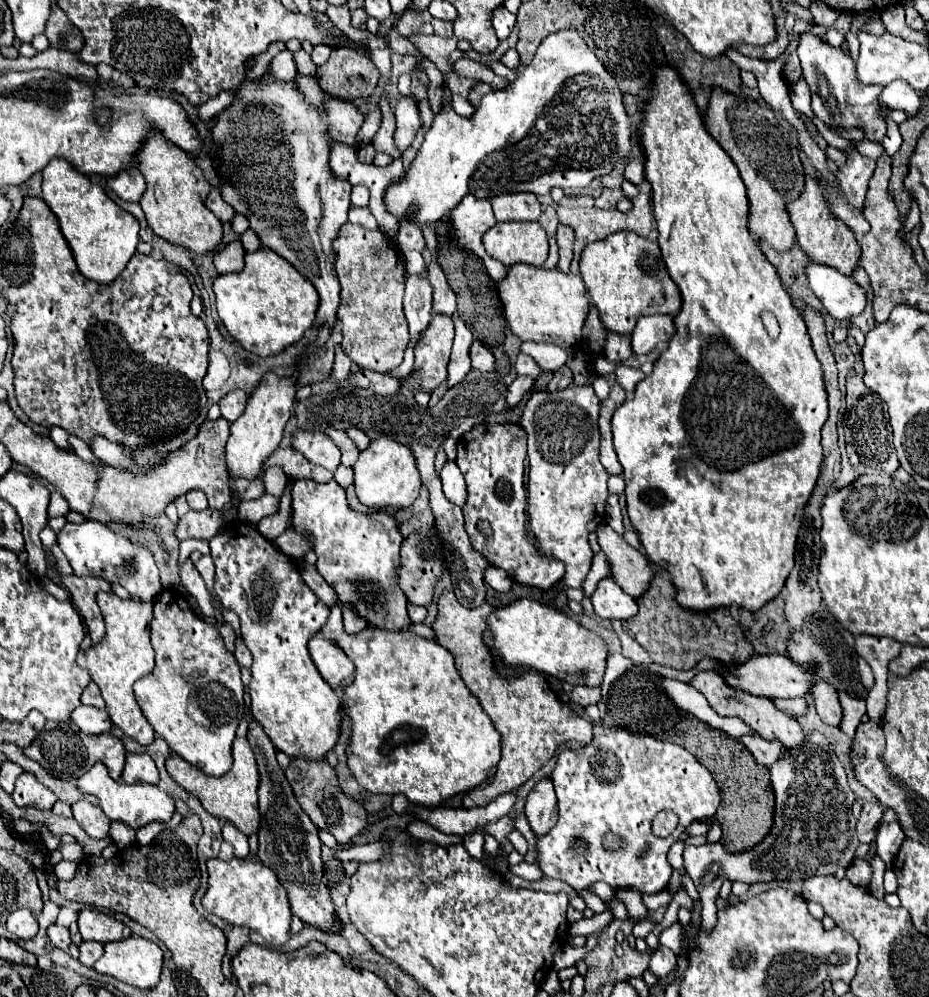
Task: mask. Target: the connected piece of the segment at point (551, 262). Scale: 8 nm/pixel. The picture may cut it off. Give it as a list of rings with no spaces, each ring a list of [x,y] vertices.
[[[551,237],[551,239],[549,239],[549,255],[547,260],[543,264],[543,268],[545,269],[556,268],[558,259],[559,259],[559,255],[558,255],[558,246],[556,243],[556,239],[555,237]]]

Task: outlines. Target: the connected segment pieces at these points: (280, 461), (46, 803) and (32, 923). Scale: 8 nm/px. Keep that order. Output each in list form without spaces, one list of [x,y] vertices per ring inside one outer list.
[[[277,449],[273,453],[271,459],[265,461],[263,469],[273,467],[273,465],[283,465],[283,469],[287,471],[289,479],[299,479],[299,477],[307,477],[307,479],[315,479],[315,481],[329,481],[333,477],[331,471],[309,463],[299,451],[295,449]]]
[[[21,773],[21,777],[15,783],[15,791],[13,791],[13,801],[17,803],[17,807],[21,809],[41,809],[41,811],[49,811],[53,807],[53,803],[57,801],[57,797],[53,795],[53,791],[49,791],[47,787],[43,787],[35,775],[31,773]]]
[[[17,909],[7,919],[7,929],[19,939],[33,939],[37,935],[37,919],[27,909]]]

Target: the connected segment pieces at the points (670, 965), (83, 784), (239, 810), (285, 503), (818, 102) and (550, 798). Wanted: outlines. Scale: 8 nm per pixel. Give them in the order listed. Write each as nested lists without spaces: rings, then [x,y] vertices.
[[[659,947],[651,953],[651,961],[649,961],[649,971],[653,971],[653,975],[661,981],[665,979],[671,971],[675,971],[677,967],[677,957],[673,951],[669,951],[667,947]]]
[[[103,763],[93,765],[83,777],[79,777],[77,789],[81,793],[95,795],[99,799],[99,807],[103,809],[103,813],[111,821],[123,821],[123,825],[131,825],[131,829],[141,829],[141,827],[145,827],[147,823],[153,823],[153,821],[165,821],[167,823],[171,819],[173,811],[175,811],[173,799],[167,793],[163,793],[159,787],[147,785],[147,783],[127,785],[123,781],[113,781]]]
[[[237,737],[233,741],[233,767],[221,777],[209,777],[205,773],[199,773],[191,763],[183,761],[183,757],[171,753],[165,761],[165,769],[171,775],[175,783],[179,783],[183,789],[193,793],[201,805],[205,807],[207,813],[211,813],[217,819],[225,819],[237,829],[241,829],[245,835],[257,833],[259,829],[259,811],[257,811],[257,787],[259,787],[259,773],[257,773],[257,763],[253,757],[253,751],[249,743],[243,737]]]
[[[289,483],[283,491],[283,497],[279,503],[279,513],[267,515],[257,523],[257,529],[261,529],[263,535],[269,537],[271,541],[275,541],[291,525],[291,485],[293,483]]]
[[[801,33],[797,49],[803,67],[803,79],[811,87],[813,111],[829,129],[861,129],[867,141],[881,143],[885,137],[885,119],[881,115],[881,85],[863,85],[855,81],[855,63],[841,47],[831,47],[813,33]]]
[[[551,779],[539,781],[533,787],[533,791],[527,795],[527,805],[525,805],[525,817],[537,837],[549,833],[551,829],[549,819],[555,813],[555,807],[557,807],[557,797]]]

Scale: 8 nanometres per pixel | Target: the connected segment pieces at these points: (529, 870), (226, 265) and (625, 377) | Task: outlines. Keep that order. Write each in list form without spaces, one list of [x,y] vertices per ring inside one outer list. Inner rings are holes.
[[[519,863],[519,865],[507,865],[507,871],[511,871],[513,875],[519,875],[523,879],[529,879],[529,881],[541,881],[545,877],[543,871],[539,871],[537,865],[529,865],[529,863]]]
[[[231,241],[225,247],[221,247],[219,251],[215,251],[213,261],[215,261],[215,269],[219,269],[219,273],[231,273],[231,271],[241,271],[243,269],[243,247],[239,241]]]
[[[619,365],[617,371],[615,371],[615,381],[625,389],[627,397],[633,395],[635,387],[639,381],[643,381],[647,375],[641,371],[641,369],[633,369],[633,367],[625,367],[625,365]]]

